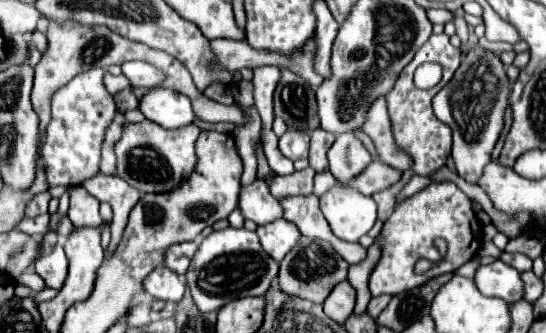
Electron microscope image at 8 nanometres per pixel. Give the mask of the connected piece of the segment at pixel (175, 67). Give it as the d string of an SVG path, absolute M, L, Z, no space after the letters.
M68 20L62 24L50 22L46 36L48 36L48 52L42 56L40 64L36 66L34 88L32 88L32 106L36 114L40 116L40 136L44 136L44 128L50 122L50 96L58 88L62 88L66 80L90 68L108 68L110 64L122 64L124 60L144 60L164 70L164 74L168 76L166 82L157 86L158 88L170 88L182 94L188 94L192 88L192 82L184 82L184 66L176 62L170 54L146 48L144 44L138 44L132 40L126 40L118 36L116 32L110 32L110 28L102 28L98 24L74 24L74 20Z

